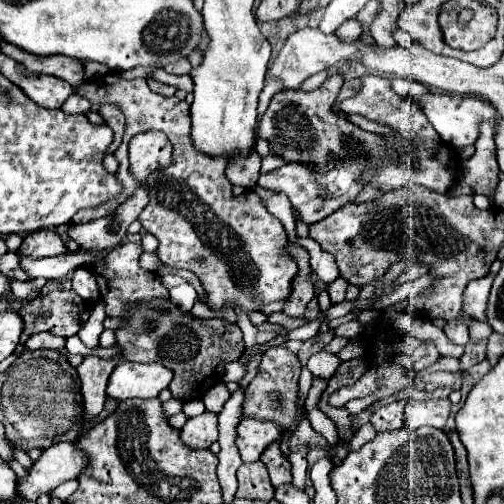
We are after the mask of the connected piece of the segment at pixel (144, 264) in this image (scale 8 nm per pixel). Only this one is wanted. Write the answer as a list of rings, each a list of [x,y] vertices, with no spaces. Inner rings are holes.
[[[143,252],[139,264],[142,269],[154,273],[161,264],[161,261],[157,253]]]

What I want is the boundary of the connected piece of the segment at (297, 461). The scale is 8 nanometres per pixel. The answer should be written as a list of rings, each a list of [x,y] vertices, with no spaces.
[[[306,450],[290,452],[290,464],[292,464],[292,486],[298,490],[304,490],[306,482]]]

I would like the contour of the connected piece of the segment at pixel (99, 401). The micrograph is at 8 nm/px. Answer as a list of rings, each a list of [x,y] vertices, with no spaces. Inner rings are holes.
[[[86,356],[84,362],[76,368],[80,378],[80,392],[82,392],[82,424],[96,418],[106,402],[104,396],[104,384],[108,384],[108,376],[112,374],[112,368],[120,362],[118,358],[112,360],[100,360],[96,356]]]

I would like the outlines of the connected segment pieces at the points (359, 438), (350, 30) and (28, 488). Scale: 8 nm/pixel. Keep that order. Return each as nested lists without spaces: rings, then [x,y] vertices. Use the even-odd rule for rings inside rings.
[[[364,424],[364,426],[360,426],[358,428],[358,432],[354,434],[354,438],[352,438],[352,442],[348,442],[346,444],[346,450],[350,452],[350,450],[360,450],[368,440],[372,440],[376,436],[376,430],[372,428],[372,424]]]
[[[356,18],[346,20],[346,22],[336,30],[336,36],[340,36],[342,40],[356,40],[356,38],[360,38],[360,34],[362,34],[362,24],[360,24]]]
[[[58,442],[46,450],[42,450],[42,456],[28,468],[26,476],[20,476],[16,482],[16,494],[22,500],[38,500],[40,494],[48,494],[52,492],[58,484],[62,484],[64,480],[76,480],[78,472],[86,466],[86,456],[82,452],[78,452],[74,442]]]

